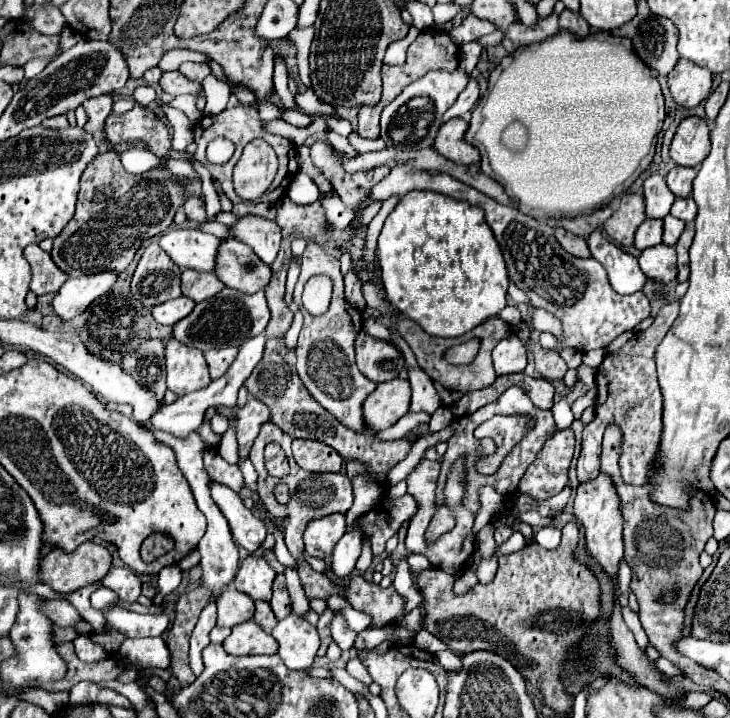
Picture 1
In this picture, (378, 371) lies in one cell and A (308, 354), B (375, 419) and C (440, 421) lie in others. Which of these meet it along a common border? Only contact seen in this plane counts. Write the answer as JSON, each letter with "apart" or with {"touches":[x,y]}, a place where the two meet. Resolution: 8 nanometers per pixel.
{"A":{"touches":[357,364]},"B":{"touches":[387,381]},"C":"apart"}

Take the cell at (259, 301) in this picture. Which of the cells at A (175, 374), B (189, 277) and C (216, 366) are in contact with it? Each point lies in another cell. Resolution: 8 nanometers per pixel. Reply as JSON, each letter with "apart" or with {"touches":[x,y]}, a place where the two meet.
{"A":{"touches":[187,344]},"B":{"touches":[210,298]},"C":{"touches":[221,347]}}

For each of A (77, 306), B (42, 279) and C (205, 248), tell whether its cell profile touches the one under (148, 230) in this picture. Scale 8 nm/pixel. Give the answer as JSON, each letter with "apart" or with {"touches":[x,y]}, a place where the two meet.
{"A":{"touches":[94,273]},"B":{"touches":[57,265]},"C":{"touches":[164,231]}}

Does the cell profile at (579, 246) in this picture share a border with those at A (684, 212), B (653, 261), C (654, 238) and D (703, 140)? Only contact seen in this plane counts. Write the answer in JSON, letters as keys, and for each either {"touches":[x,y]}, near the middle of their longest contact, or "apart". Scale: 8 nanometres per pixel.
{"A":"apart","B":"apart","C":"apart","D":"apart"}

